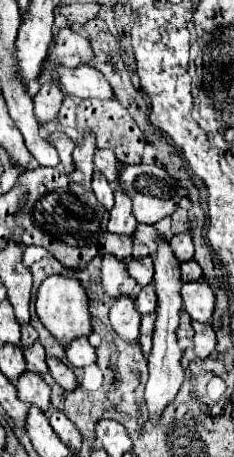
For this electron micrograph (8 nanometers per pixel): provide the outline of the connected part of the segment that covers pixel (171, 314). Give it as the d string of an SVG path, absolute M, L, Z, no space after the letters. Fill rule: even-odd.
M160 241L158 251L152 255L154 259L154 287L156 287L156 295L158 295L158 305L156 305L156 327L154 327L154 347L150 351L148 357L148 369L150 369L150 377L146 383L146 391L144 391L144 399L150 411L150 417L156 421L160 417L160 413L164 411L164 407L176 397L182 381L184 381L184 369L180 365L182 359L182 349L178 347L178 317L180 317L180 309L182 309L182 297L180 297L180 261L174 259L174 253L170 251L170 245L166 241Z

